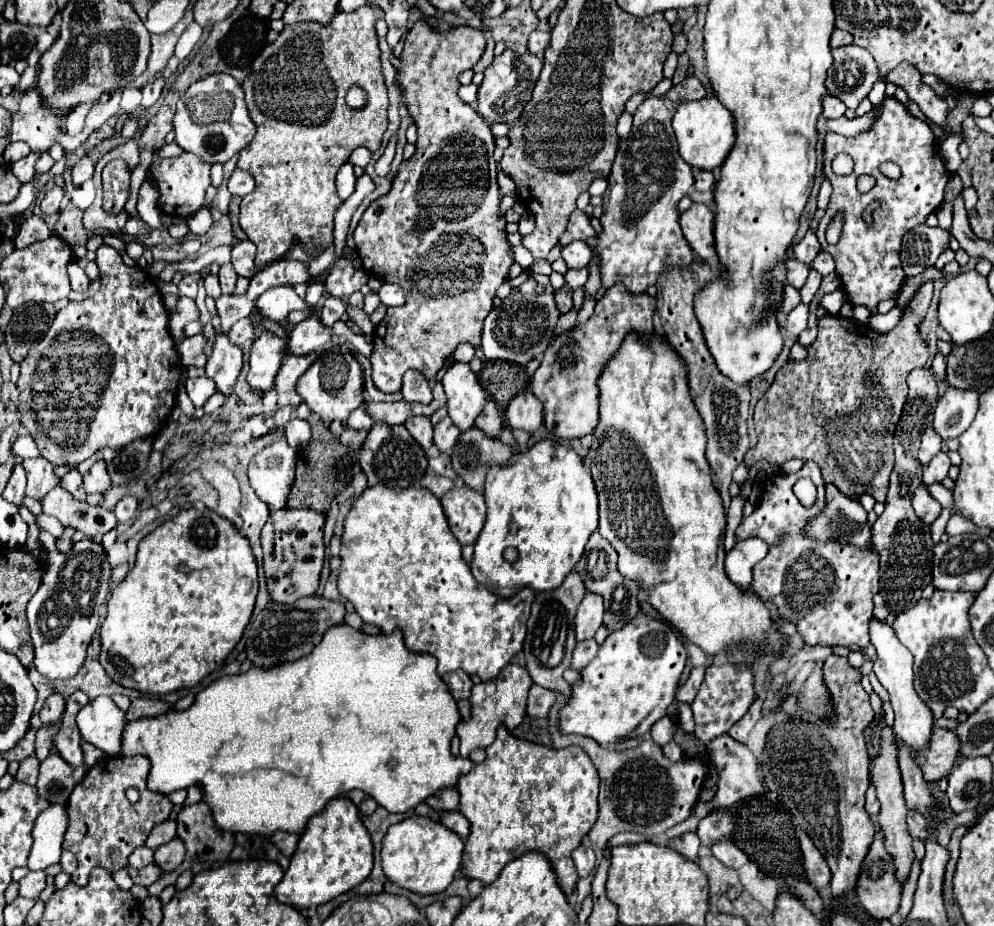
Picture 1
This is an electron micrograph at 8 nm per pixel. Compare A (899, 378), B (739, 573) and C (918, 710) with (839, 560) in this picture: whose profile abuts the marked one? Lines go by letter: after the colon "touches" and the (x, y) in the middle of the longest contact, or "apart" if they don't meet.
A: touches (819, 467)
B: touches (761, 558)
C: touches (868, 629)

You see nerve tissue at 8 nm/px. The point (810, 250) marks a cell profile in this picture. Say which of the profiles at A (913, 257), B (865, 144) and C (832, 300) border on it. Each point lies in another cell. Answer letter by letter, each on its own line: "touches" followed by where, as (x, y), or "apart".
A: apart
B: touches (818, 240)
C: apart

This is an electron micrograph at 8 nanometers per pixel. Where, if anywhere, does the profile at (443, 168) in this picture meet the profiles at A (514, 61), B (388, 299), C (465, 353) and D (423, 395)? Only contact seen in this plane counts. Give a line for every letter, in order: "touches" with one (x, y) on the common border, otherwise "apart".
A: touches (482, 116)
B: touches (403, 293)
C: touches (461, 344)
D: touches (417, 371)

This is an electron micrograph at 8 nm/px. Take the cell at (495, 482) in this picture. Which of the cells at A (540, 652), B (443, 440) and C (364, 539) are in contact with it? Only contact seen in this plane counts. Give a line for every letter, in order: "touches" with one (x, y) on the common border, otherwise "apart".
A: touches (557, 586)
B: apart
C: touches (494, 592)

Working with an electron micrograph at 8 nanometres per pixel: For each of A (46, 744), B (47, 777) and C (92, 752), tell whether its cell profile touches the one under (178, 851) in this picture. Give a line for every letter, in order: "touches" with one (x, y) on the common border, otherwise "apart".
A: apart
B: apart
C: apart

